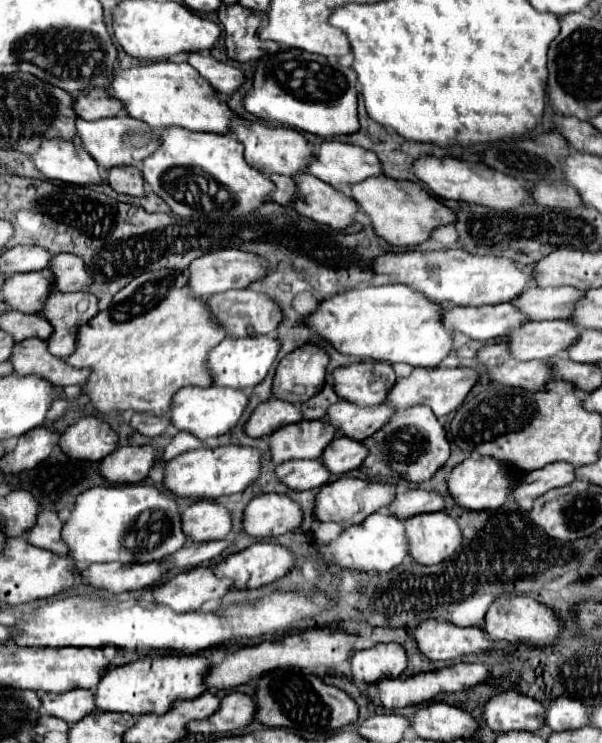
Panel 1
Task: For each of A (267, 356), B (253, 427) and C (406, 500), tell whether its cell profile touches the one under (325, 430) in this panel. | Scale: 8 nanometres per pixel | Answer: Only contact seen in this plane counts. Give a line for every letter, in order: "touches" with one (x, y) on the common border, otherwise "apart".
A: apart
B: touches (284, 426)
C: apart

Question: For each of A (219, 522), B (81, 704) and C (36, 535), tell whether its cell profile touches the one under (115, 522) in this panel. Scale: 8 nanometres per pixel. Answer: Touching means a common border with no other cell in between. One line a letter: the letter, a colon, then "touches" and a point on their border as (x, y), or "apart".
A: touches (182, 528)
B: apart
C: touches (63, 538)

